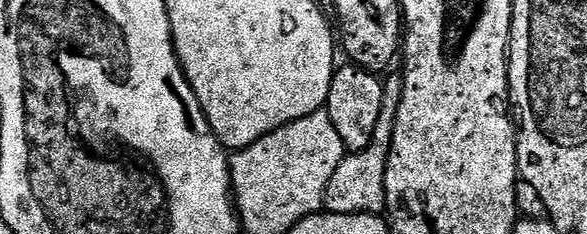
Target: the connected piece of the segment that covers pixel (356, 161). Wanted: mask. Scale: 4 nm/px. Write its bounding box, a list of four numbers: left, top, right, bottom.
[323,80,403,216]

